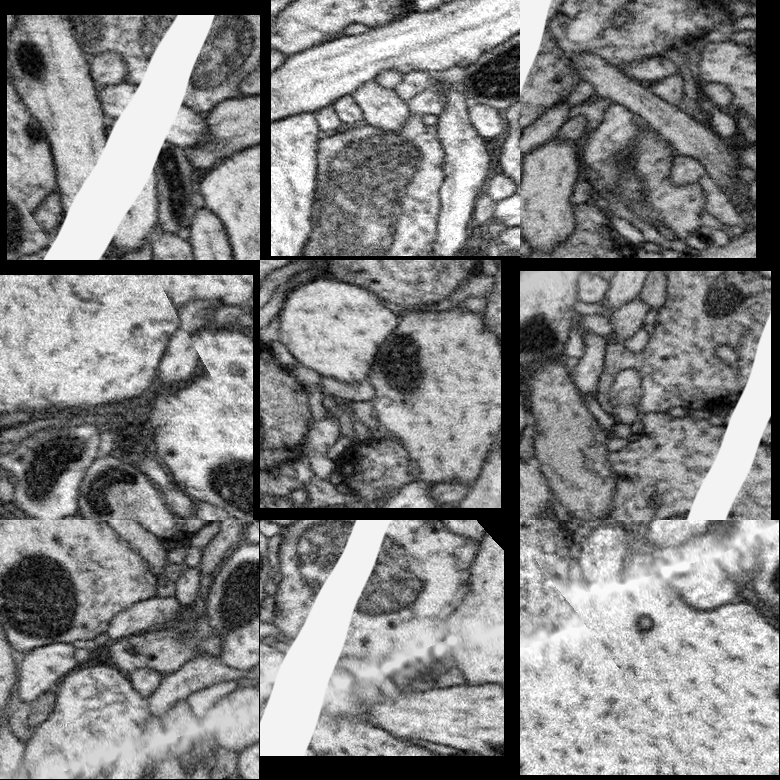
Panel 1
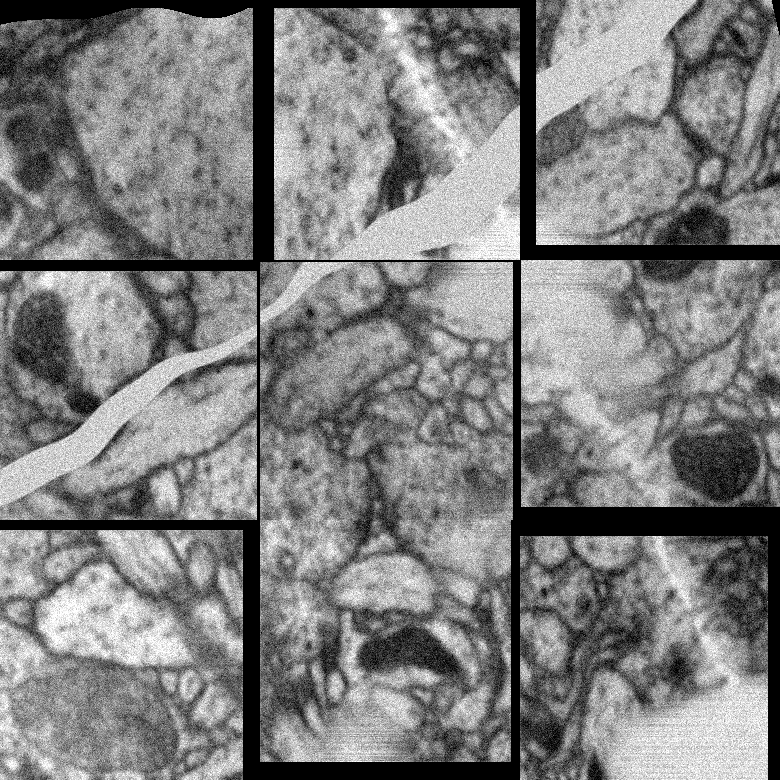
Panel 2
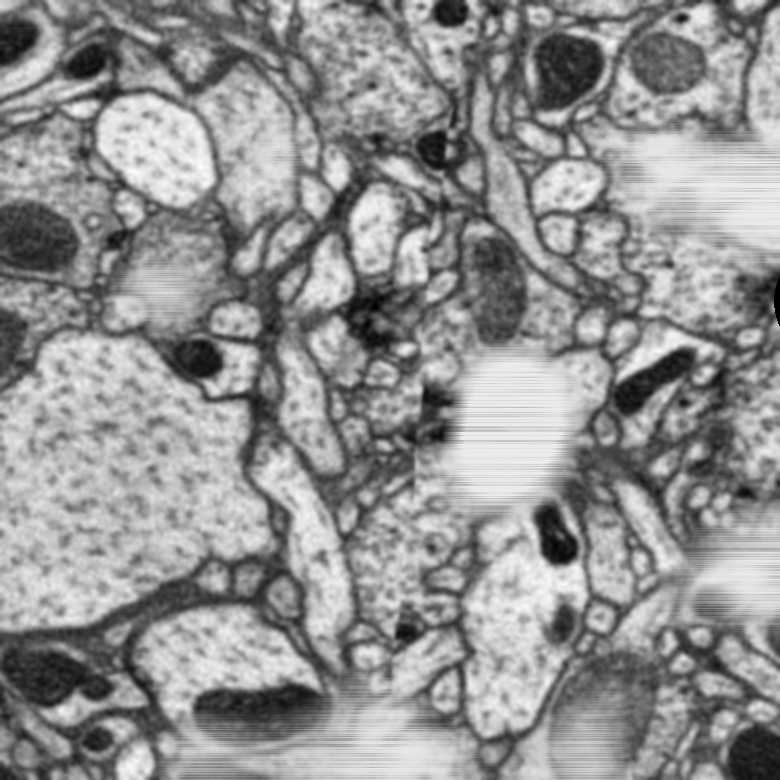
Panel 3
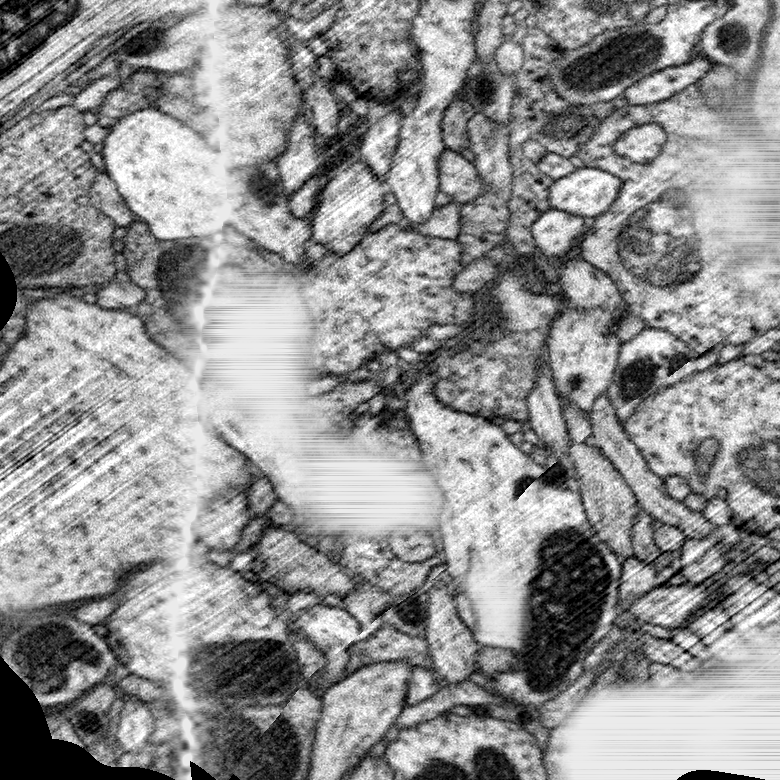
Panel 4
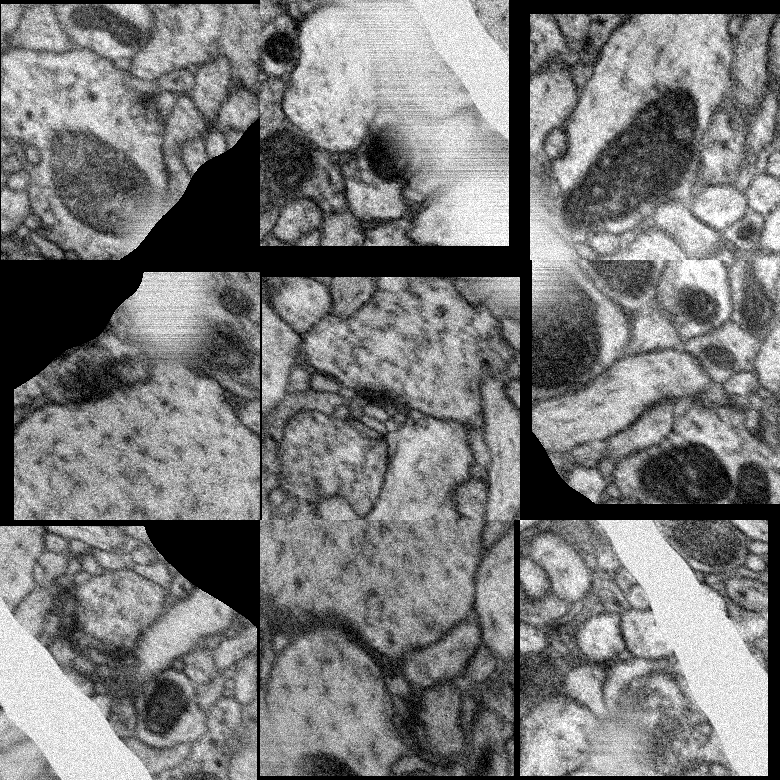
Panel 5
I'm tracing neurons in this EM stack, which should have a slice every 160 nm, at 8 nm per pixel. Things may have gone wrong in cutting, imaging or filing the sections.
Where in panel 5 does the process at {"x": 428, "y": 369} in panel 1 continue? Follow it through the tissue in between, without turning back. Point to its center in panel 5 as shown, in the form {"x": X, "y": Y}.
{"x": 488, "y": 19}

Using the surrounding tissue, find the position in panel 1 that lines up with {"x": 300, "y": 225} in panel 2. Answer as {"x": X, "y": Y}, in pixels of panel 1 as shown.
{"x": 688, "y": 678}

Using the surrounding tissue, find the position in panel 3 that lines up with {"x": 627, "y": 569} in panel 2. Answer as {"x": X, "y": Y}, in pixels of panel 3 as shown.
{"x": 594, "y": 174}

